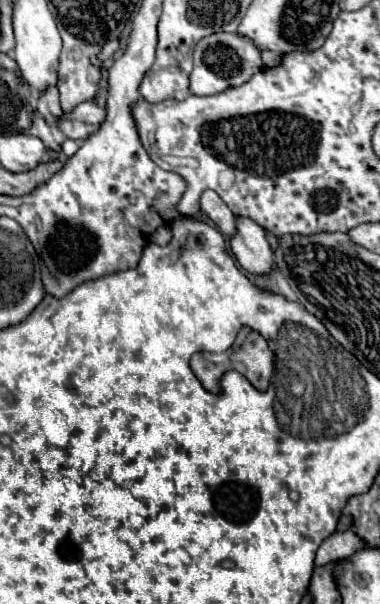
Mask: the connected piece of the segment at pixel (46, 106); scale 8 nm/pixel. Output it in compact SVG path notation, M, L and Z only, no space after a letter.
M48 85L36 99L36 111L46 119L48 125L56 125L58 117L62 115L60 103L58 103L58 89L56 85Z

